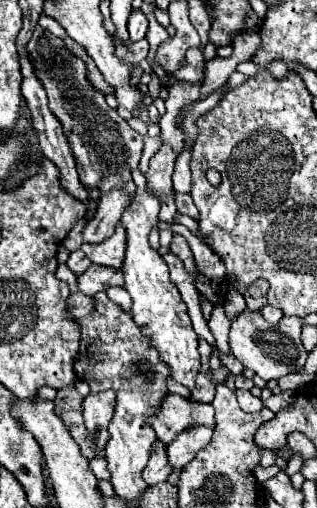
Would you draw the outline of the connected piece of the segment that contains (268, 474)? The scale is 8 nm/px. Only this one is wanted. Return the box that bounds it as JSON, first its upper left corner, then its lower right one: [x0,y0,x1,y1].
[254,464,280,484]

